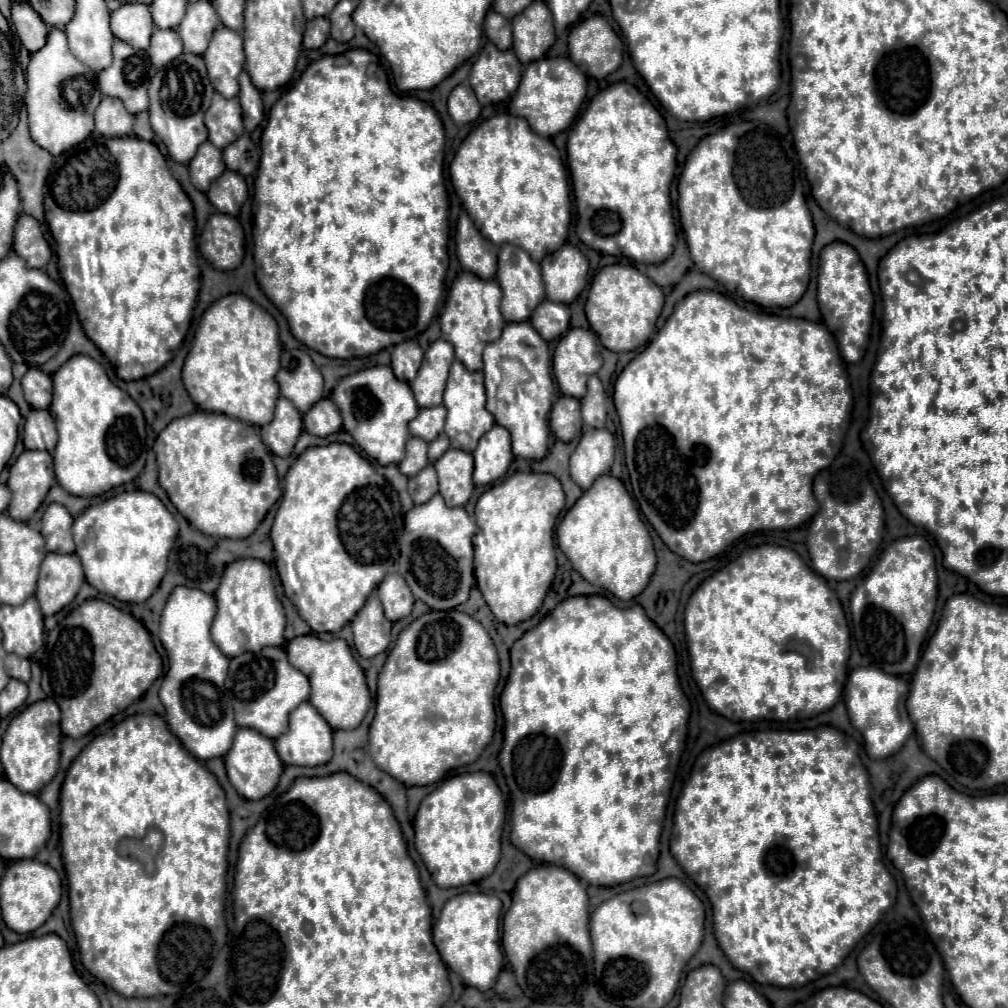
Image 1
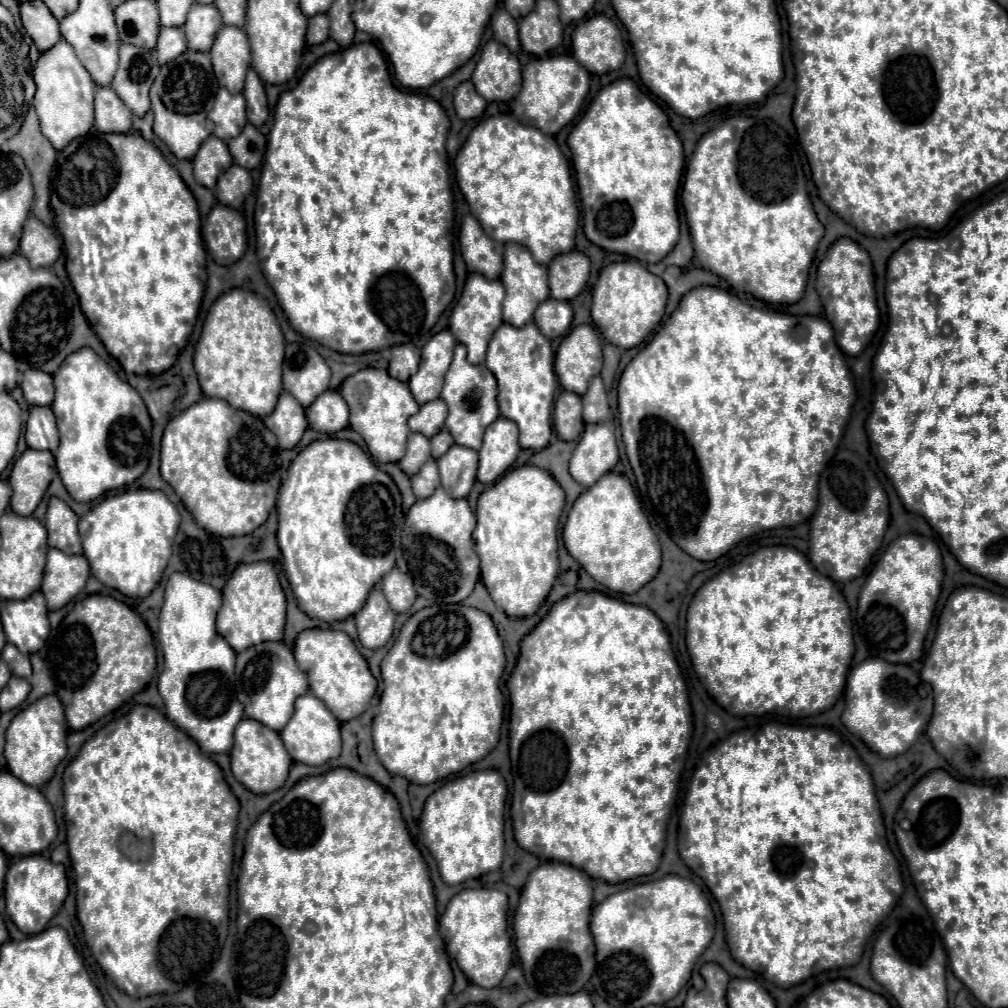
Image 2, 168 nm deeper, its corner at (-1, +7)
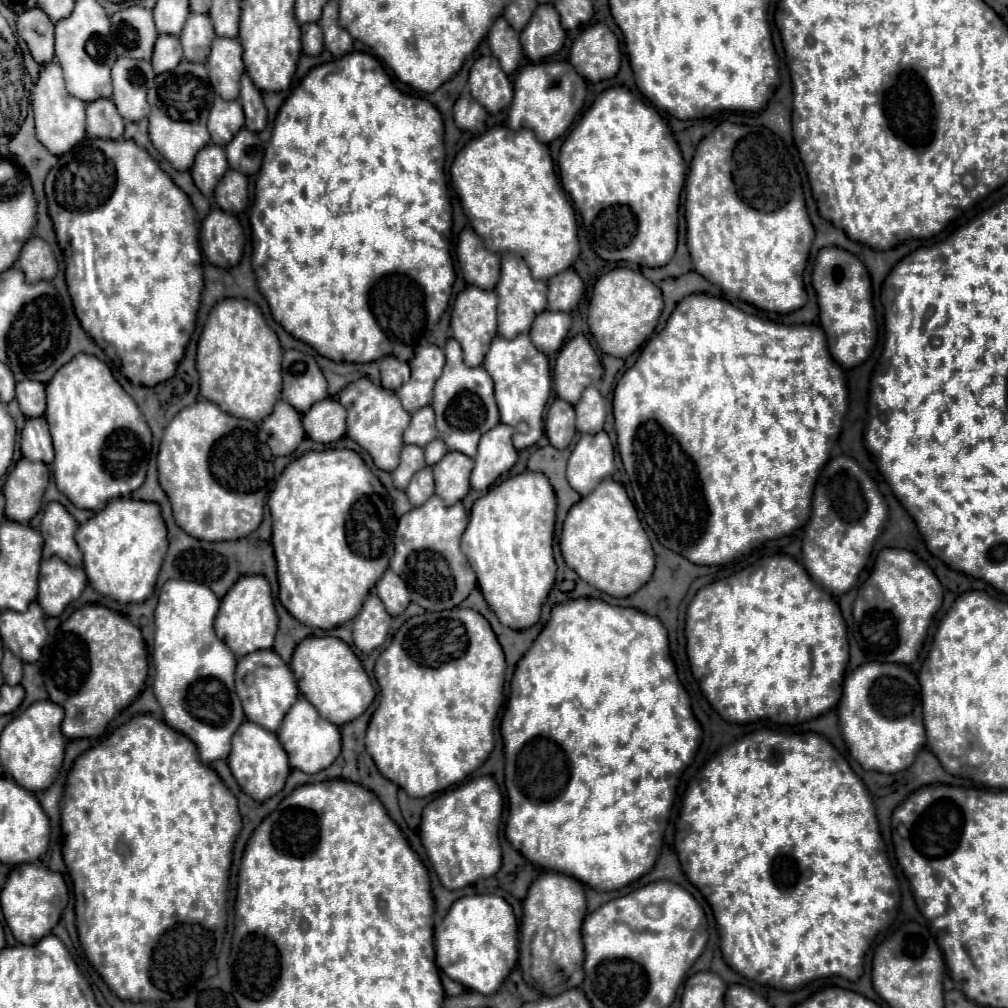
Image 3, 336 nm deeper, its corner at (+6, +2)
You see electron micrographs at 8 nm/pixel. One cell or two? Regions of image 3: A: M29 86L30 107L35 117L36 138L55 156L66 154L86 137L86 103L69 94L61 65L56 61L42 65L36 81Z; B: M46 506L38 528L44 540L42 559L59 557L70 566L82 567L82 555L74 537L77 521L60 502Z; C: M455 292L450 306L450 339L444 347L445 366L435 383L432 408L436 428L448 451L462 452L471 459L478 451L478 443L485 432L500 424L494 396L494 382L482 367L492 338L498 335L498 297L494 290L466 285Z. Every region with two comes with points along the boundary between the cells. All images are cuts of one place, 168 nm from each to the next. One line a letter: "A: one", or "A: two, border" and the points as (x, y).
A: one
B: one
C: two, border (451, 338), (459, 344), (462, 358), (467, 365), (481, 366)

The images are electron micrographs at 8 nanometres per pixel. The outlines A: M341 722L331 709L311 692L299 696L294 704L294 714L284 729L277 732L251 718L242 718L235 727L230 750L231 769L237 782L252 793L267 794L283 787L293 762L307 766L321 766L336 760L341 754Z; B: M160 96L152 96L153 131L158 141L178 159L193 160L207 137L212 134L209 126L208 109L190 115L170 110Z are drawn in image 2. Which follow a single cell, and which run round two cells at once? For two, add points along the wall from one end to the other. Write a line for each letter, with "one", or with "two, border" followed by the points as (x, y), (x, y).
A: two, border (279, 732), (278, 734), (283, 742), (283, 746), (293, 761)
B: one

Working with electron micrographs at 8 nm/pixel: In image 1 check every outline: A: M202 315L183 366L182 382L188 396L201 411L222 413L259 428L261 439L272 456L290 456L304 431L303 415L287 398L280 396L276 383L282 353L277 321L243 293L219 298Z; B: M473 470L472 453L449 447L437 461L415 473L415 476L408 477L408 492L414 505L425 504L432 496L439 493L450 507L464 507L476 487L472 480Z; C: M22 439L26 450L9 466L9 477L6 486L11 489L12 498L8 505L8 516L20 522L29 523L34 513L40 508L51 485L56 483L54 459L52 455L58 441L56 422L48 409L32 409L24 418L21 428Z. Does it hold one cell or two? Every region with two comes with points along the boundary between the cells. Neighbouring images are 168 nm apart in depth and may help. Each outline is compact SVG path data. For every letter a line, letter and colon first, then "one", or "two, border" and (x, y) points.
A: two, border (280, 397), (275, 402), (272, 419), (259, 428)
B: two, border (434, 463), (437, 478), (438, 492)
C: two, border (26, 449), (46, 449), (52, 454)

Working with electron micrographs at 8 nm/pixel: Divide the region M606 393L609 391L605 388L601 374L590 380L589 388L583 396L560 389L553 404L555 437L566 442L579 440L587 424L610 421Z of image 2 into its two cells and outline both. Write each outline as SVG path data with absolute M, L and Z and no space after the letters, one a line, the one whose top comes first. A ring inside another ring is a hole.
M601 374L595 375L589 382L589 388L587 392L581 396L581 405L583 406L583 420L585 424L599 424L610 421L610 407L608 407L608 397L606 393L609 393L608 389L605 388Z
M560 389L553 404L552 424L556 438L566 442L579 440L586 426L581 396Z

